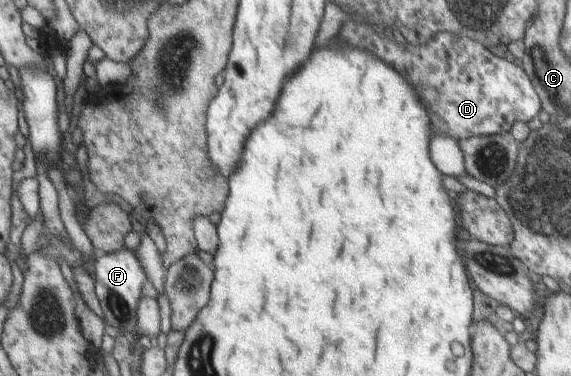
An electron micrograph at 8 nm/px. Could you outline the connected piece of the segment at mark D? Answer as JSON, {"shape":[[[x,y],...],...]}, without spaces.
{"shape":[[[354,21],[342,23],[340,37],[352,47],[368,49],[374,57],[392,61],[392,65],[412,81],[412,89],[424,97],[424,105],[428,105],[428,113],[432,113],[432,135],[446,133],[457,141],[498,135],[509,131],[515,121],[530,121],[541,109],[540,101],[521,67],[495,57],[474,39],[440,33],[440,37],[432,37],[424,45],[402,43],[402,51],[400,43],[392,37],[374,33],[368,25]]]}

